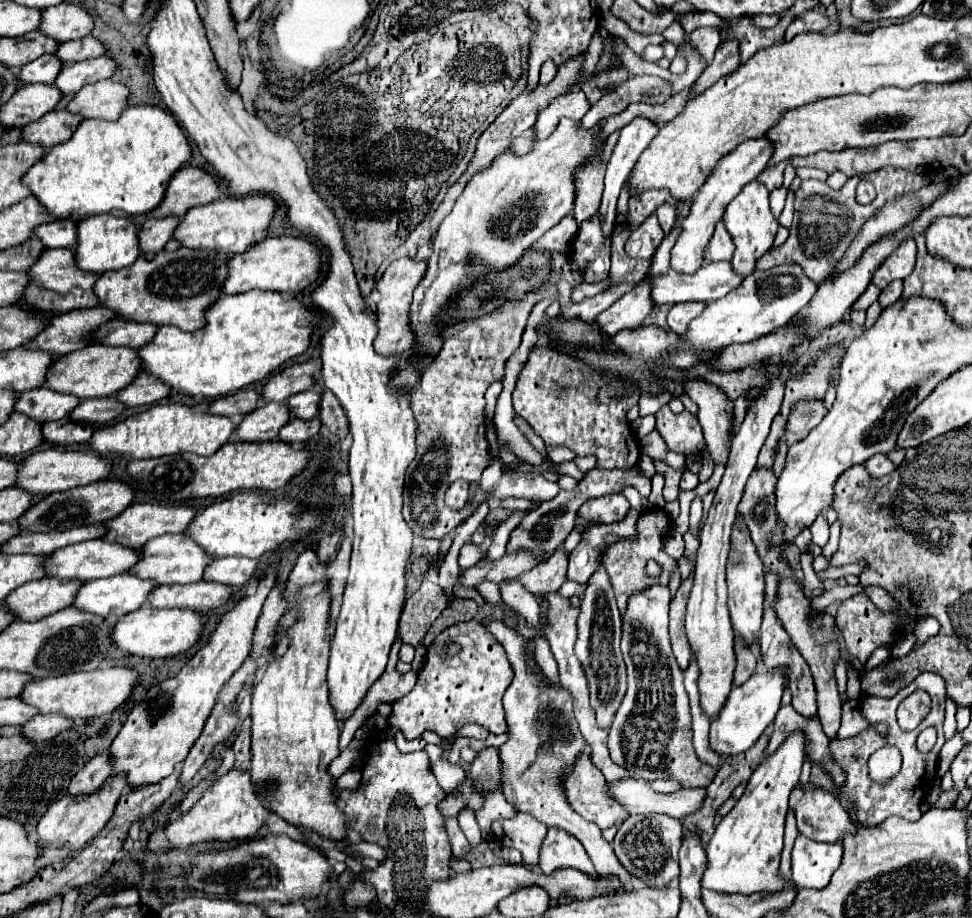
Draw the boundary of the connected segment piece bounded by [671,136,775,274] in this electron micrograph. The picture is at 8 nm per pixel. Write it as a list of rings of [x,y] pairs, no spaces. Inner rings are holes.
[[[761,136],[761,138],[745,140],[741,146],[737,146],[735,150],[731,150],[729,154],[725,154],[721,158],[719,166],[713,170],[713,174],[707,178],[707,182],[697,192],[697,196],[689,208],[689,214],[683,220],[683,234],[679,236],[679,242],[671,250],[671,268],[673,270],[691,274],[703,264],[703,248],[707,246],[707,242],[715,230],[715,224],[721,220],[723,210],[741,192],[741,188],[745,184],[755,180],[767,168],[773,152],[775,152],[775,144],[769,138]]]

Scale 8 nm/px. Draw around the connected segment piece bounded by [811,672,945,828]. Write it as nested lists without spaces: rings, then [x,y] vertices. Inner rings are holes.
[[[923,672],[923,674],[919,674],[909,686],[901,688],[893,698],[879,698],[879,696],[873,696],[873,694],[863,694],[861,700],[859,700],[859,708],[861,708],[861,714],[865,716],[865,720],[867,720],[871,726],[875,726],[875,724],[879,724],[879,722],[887,724],[887,734],[883,736],[883,734],[875,732],[875,728],[869,726],[867,730],[863,730],[863,732],[859,732],[857,736],[851,736],[851,738],[847,738],[847,740],[831,740],[831,742],[829,742],[829,758],[831,758],[835,764],[841,766],[841,770],[843,770],[843,774],[845,774],[845,782],[843,782],[841,786],[837,786],[837,784],[833,782],[831,774],[827,774],[827,772],[825,772],[821,766],[817,766],[817,764],[815,764],[813,770],[811,770],[811,782],[813,782],[815,786],[827,790],[829,794],[833,794],[833,796],[839,798],[839,800],[841,800],[841,798],[847,798],[847,800],[853,804],[853,812],[857,814],[859,826],[863,826],[863,828],[877,826],[877,824],[881,824],[883,820],[887,820],[889,816],[901,816],[901,818],[905,818],[905,820],[919,820],[919,818],[923,816],[921,804],[925,802],[925,796],[927,796],[927,792],[933,788],[935,776],[937,776],[937,756],[939,756],[939,752],[941,752],[941,748],[943,748],[943,744],[945,744],[945,736],[943,736],[945,680],[943,680],[941,676],[937,676],[937,674]],[[915,690],[925,690],[925,692],[931,696],[931,700],[933,700],[933,708],[931,708],[931,712],[927,714],[927,718],[925,718],[915,730],[903,732],[903,730],[899,728],[899,724],[897,724],[895,710],[897,710],[899,702],[901,702],[907,694],[911,694],[911,692],[915,692]],[[927,726],[935,726],[935,728],[937,728],[937,732],[939,732],[939,736],[941,736],[941,744],[935,744],[935,748],[933,748],[931,752],[921,754],[921,752],[915,748],[915,738],[917,738],[917,734],[919,734],[923,728],[927,728]],[[885,744],[899,748],[899,752],[901,752],[901,756],[903,756],[903,766],[901,766],[901,772],[899,772],[889,784],[879,786],[879,784],[875,784],[875,782],[871,782],[871,780],[867,778],[867,760],[869,760],[869,756],[871,756],[875,750],[883,748]]]

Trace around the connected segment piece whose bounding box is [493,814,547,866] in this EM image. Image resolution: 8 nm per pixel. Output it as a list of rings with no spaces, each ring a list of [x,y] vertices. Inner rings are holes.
[[[519,814],[511,820],[495,820],[493,832],[503,846],[513,846],[521,852],[525,866],[539,862],[539,846],[545,838],[545,826],[531,818],[531,814]]]

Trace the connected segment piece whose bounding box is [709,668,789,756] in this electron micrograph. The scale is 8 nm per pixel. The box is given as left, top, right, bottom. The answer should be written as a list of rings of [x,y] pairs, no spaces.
[[[773,668],[771,672],[755,672],[745,684],[731,690],[727,704],[723,706],[719,718],[711,722],[709,742],[713,750],[719,750],[723,756],[735,756],[739,752],[749,750],[763,730],[775,720],[777,710],[781,708],[783,690],[789,686],[789,670],[787,668]]]

